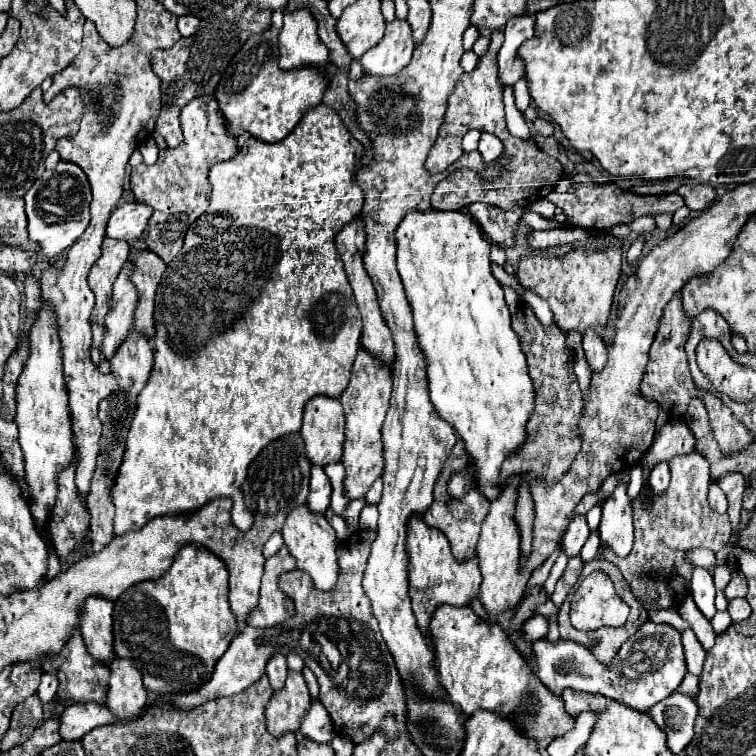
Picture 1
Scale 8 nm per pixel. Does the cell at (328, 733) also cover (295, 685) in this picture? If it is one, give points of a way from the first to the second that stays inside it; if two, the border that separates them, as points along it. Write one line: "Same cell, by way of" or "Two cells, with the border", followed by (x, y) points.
Two cells, with the border (298, 733), (302, 719), (305, 718), (306, 711), (308, 711), (308, 709), (310, 708), (311, 698)

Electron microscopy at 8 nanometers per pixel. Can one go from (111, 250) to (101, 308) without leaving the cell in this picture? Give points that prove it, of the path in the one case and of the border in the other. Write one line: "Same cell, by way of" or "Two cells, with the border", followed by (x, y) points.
Same cell, by way of (104, 279)

